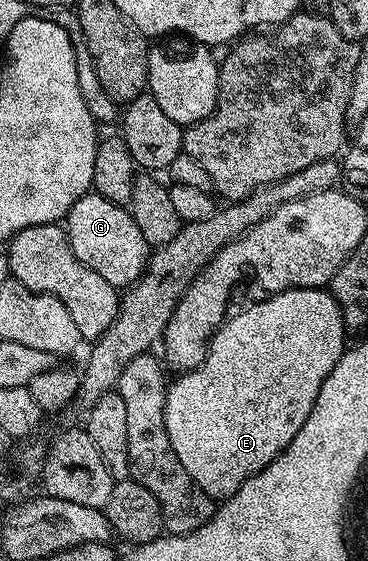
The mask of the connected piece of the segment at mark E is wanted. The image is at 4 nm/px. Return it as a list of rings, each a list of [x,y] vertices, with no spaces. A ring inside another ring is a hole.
[[[287,288],[285,292],[260,298],[237,316],[229,315],[208,341],[204,361],[168,384],[164,421],[170,446],[178,454],[178,462],[182,462],[182,470],[213,501],[223,502],[233,496],[242,482],[266,470],[294,442],[294,434],[302,430],[306,418],[310,418],[310,410],[314,410],[322,382],[326,382],[346,351],[344,336],[342,310],[331,291]]]

